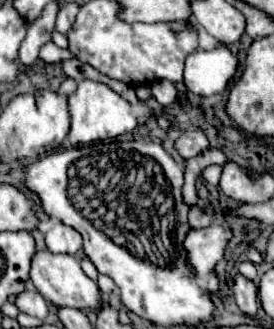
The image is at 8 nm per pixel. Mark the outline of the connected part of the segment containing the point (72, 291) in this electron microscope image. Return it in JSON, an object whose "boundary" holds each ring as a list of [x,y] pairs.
{"boundary":[[[41,249],[33,255],[31,261],[31,271],[29,277],[35,285],[35,289],[53,305],[57,307],[75,307],[75,309],[87,309],[87,307],[97,307],[99,305],[99,287],[95,281],[91,281],[79,261],[71,255],[55,255],[49,249]]]}

